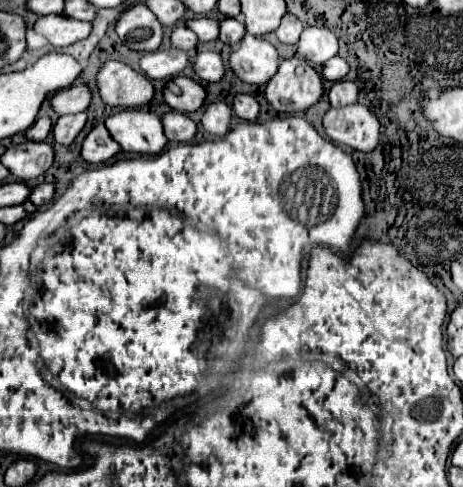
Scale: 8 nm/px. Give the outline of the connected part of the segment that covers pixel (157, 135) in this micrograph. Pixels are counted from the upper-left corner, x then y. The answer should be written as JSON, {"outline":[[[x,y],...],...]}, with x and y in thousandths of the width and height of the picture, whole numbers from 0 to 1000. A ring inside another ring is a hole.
{"outline":[[[261,226],[227,246],[227,263],[266,312],[339,316],[361,296],[343,238],[322,226]]]}

